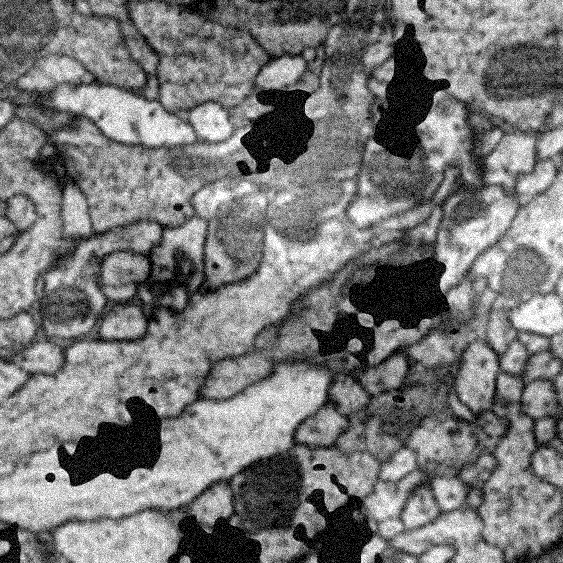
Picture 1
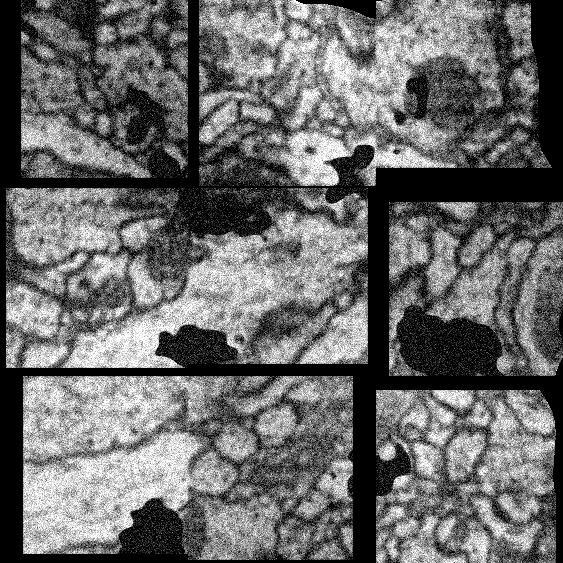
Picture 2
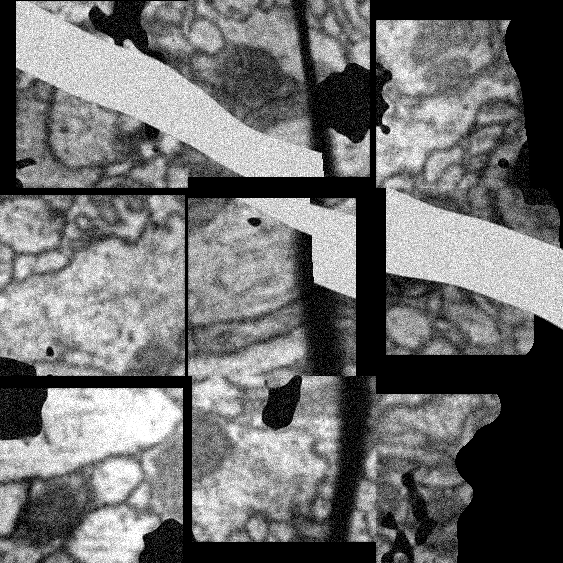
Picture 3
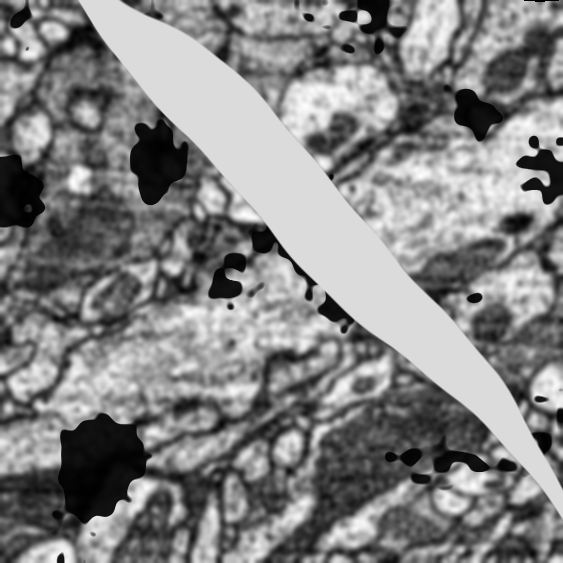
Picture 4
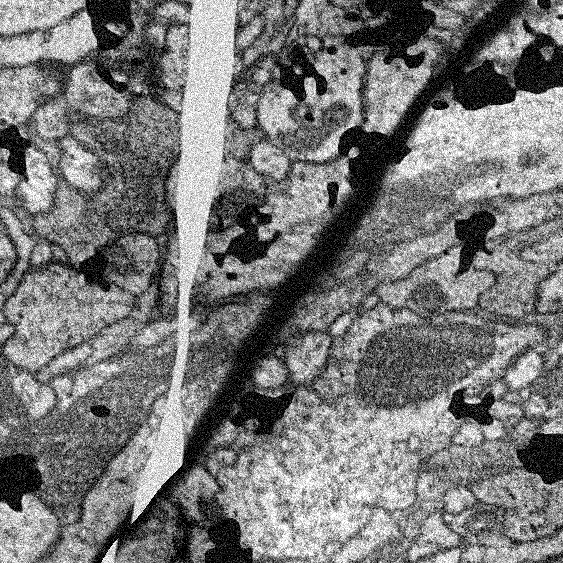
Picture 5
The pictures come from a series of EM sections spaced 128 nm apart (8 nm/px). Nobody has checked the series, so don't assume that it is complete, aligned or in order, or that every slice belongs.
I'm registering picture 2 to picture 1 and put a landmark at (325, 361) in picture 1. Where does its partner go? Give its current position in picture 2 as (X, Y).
(222, 402)

